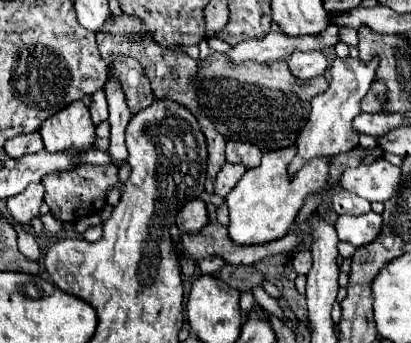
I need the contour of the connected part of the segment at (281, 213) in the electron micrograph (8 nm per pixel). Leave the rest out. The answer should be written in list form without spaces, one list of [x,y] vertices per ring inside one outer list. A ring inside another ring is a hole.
[[[296,145],[280,149],[280,151],[268,151],[262,155],[260,167],[246,169],[242,179],[236,183],[236,187],[228,193],[226,205],[230,209],[230,237],[240,245],[256,245],[256,243],[268,243],[274,239],[284,237],[300,213],[300,207],[304,205],[304,199],[308,195],[318,195],[328,189],[328,175],[330,175],[330,157],[320,157],[308,161],[294,177],[288,175],[288,163],[296,155]]]

